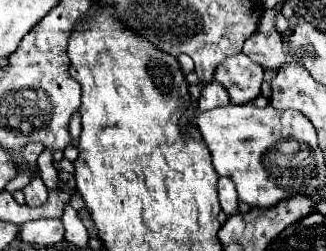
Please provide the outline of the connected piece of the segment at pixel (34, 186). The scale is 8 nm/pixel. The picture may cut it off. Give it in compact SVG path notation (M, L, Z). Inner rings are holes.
M37 176L31 180L31 184L27 184L23 188L25 192L25 200L27 200L27 206L31 208L39 208L47 202L47 186L43 184L43 180Z

